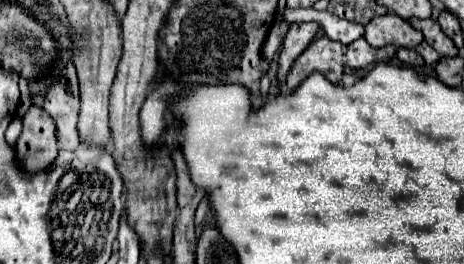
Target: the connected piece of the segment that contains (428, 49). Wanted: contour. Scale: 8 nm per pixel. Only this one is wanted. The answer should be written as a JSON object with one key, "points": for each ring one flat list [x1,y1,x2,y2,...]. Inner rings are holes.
{"points":[[422,42,418,48,416,48,420,54,422,54,422,58,426,60,426,64,430,64,430,66,434,66,442,56,428,44,428,42]]}

